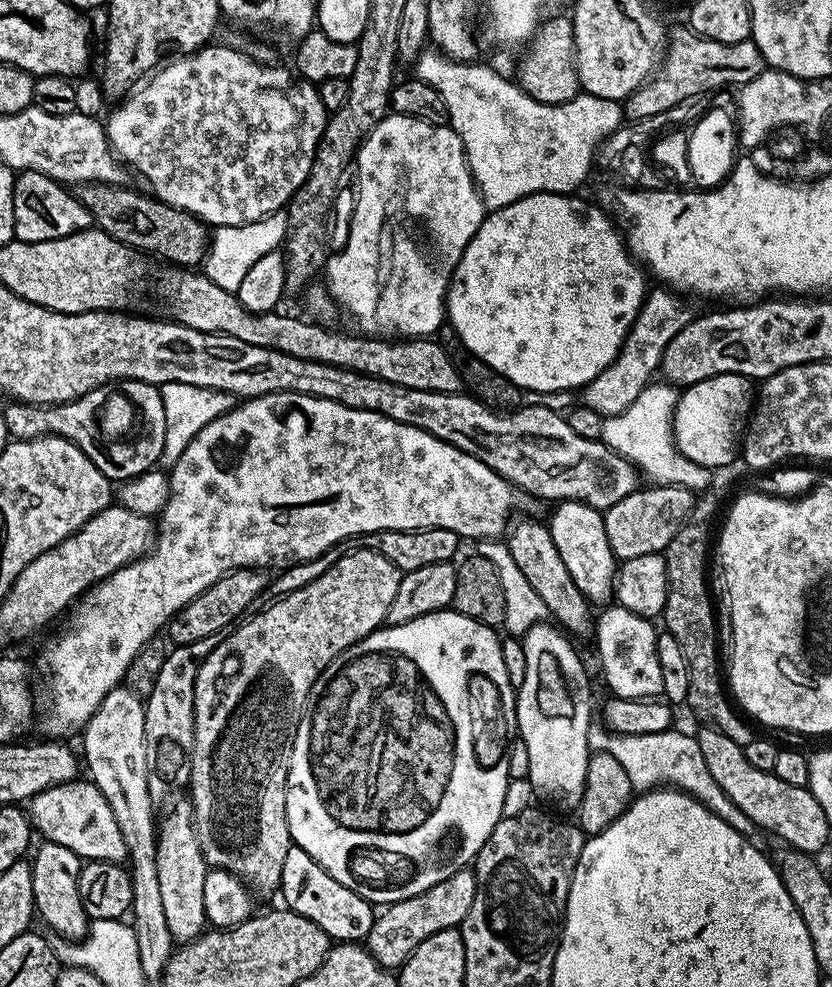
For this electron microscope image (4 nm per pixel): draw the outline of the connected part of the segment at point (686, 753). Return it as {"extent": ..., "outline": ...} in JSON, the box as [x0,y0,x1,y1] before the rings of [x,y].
{"extent":[588,723,757,838],"outline":[[[593,723],[588,730],[588,746],[592,752],[605,752],[613,756],[616,761],[626,770],[630,777],[633,789],[637,793],[643,794],[657,786],[667,786],[677,792],[685,792],[687,796],[692,796],[706,810],[710,810],[722,822],[734,826],[738,834],[749,838],[757,835],[756,824],[730,798],[726,798],[726,790],[714,782],[710,774],[710,769],[706,766],[706,761],[702,758],[702,746],[698,746],[695,735],[687,736],[684,732],[669,730],[658,734],[618,734],[610,732],[604,727],[603,723]]]}

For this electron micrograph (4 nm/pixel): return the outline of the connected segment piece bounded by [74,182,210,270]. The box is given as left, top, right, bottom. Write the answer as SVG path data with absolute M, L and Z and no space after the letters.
M93 182L79 185L74 195L80 199L82 206L86 206L86 210L90 210L93 225L126 247L135 248L141 254L153 252L154 255L169 260L172 266L184 270L203 265L210 247L209 225L194 214L170 206L151 194L135 192L128 187Z

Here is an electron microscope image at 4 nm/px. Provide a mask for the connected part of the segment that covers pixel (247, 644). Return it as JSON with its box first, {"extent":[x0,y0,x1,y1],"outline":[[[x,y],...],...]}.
{"extent":[190,547,402,897],"outline":[[[357,547],[355,551],[348,552],[345,556],[339,557],[337,555],[330,566],[330,570],[326,570],[326,574],[314,578],[314,582],[306,582],[306,586],[302,586],[298,590],[284,592],[281,595],[281,600],[274,601],[269,608],[262,609],[257,616],[249,615],[243,623],[233,627],[217,643],[216,649],[196,669],[196,681],[194,682],[194,750],[192,751],[192,778],[190,781],[192,796],[190,795],[190,803],[192,805],[194,830],[198,834],[198,846],[202,848],[202,854],[209,869],[226,869],[227,872],[240,879],[257,897],[268,896],[271,892],[275,893],[279,889],[280,879],[282,878],[282,862],[286,862],[286,850],[290,850],[294,846],[286,822],[288,763],[292,753],[292,743],[300,725],[300,718],[308,707],[308,696],[312,692],[314,682],[320,677],[322,670],[326,670],[326,666],[330,666],[330,662],[335,656],[342,654],[347,648],[369,636],[371,632],[375,632],[387,621],[390,602],[394,602],[394,594],[398,594],[398,582],[402,573],[399,568],[394,566],[394,562],[382,558],[382,554],[378,554],[374,550]]]}

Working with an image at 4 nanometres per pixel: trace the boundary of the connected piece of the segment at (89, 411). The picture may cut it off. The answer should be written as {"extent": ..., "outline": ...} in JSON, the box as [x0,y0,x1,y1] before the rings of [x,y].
{"extent":[2,380,166,482],"outline":[[[113,380],[111,384],[100,384],[85,396],[79,396],[65,404],[21,404],[8,402],[2,408],[6,418],[8,435],[12,440],[33,440],[39,436],[61,436],[78,445],[82,454],[102,470],[102,474],[113,482],[135,480],[144,472],[153,471],[160,463],[163,444],[166,442],[166,410],[163,409],[159,387],[141,380]]]}

